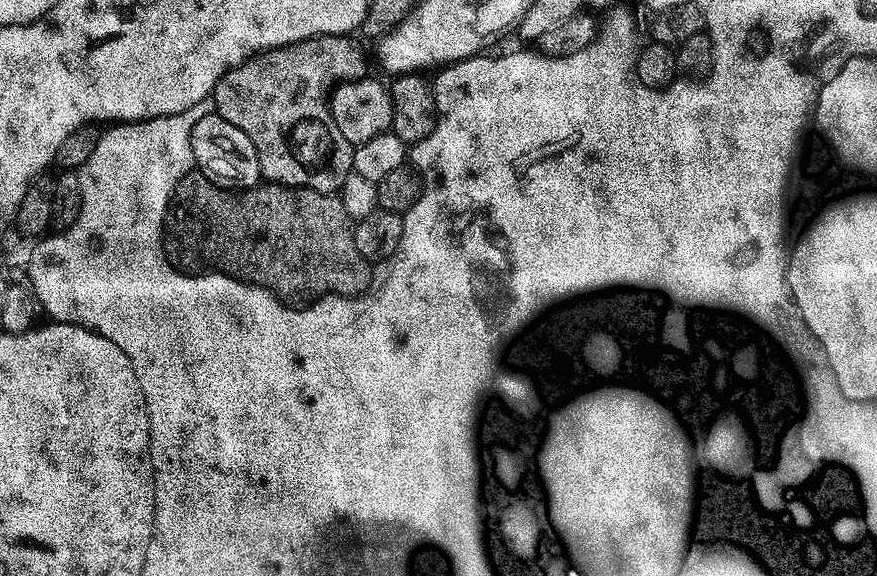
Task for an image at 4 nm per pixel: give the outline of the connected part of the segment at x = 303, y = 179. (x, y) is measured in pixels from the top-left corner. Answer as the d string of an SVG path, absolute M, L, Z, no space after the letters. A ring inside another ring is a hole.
M351 35L347 36L315 36L309 40L299 40L293 44L287 44L281 48L269 48L267 52L261 52L240 64L236 68L232 68L222 77L214 86L212 95L212 107L215 115L226 118L226 122L230 122L230 126L238 126L238 130L242 130L250 138L250 142L254 142L254 150L258 150L258 162L260 163L260 175L265 181L273 184L287 184L290 188L309 188L315 192L327 192L329 194L339 193L340 188L346 182L346 178L352 171L352 153L354 145L346 142L346 138L342 138L342 130L338 130L338 122L334 122L332 110L329 104L330 93L338 84L348 84L351 80L362 80L369 75L368 60L364 57L364 52L358 45L352 41Z

